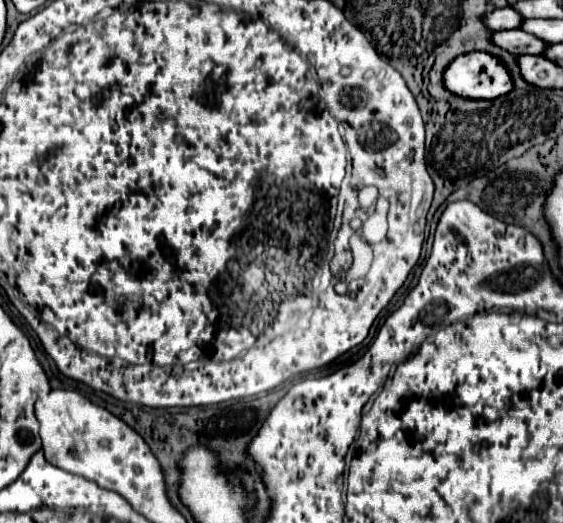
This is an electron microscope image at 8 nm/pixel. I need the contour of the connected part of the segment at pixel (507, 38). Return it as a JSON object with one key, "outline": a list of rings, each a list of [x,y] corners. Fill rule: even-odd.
{"outline":[[[511,29],[511,31],[495,31],[491,33],[491,43],[497,47],[513,53],[513,55],[541,55],[543,49],[547,47],[545,41],[539,41],[535,35],[525,33],[521,29]]]}

